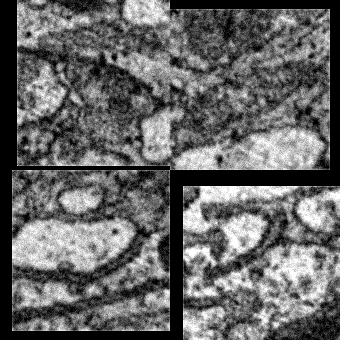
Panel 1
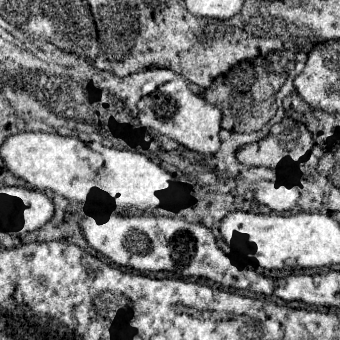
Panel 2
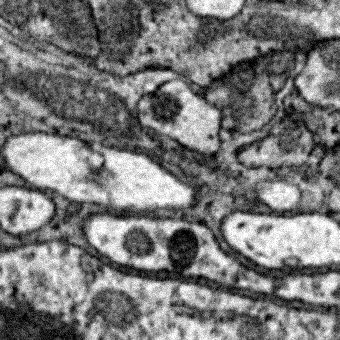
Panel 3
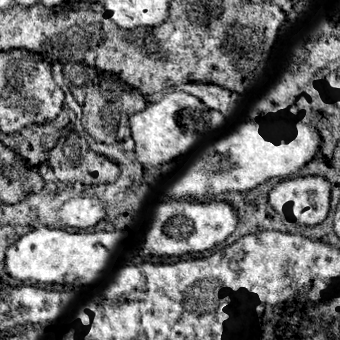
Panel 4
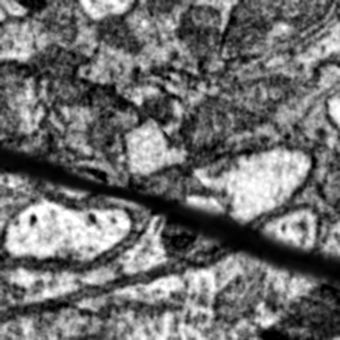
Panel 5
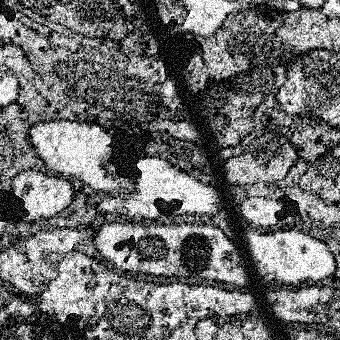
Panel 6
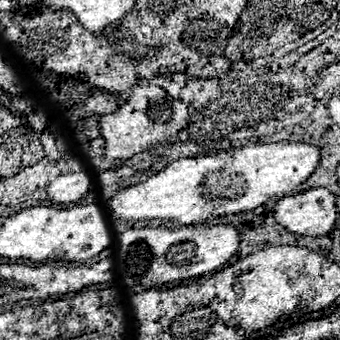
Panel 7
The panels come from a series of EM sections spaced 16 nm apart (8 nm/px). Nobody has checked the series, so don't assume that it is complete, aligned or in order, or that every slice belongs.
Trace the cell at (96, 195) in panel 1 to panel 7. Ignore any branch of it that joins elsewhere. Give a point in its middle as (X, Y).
(70, 188)

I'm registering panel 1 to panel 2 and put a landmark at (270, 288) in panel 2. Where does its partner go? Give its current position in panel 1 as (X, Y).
(85, 293)

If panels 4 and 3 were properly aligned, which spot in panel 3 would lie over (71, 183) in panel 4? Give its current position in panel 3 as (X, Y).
(291, 167)

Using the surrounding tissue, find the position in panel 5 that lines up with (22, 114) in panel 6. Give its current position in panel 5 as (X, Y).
(320, 139)

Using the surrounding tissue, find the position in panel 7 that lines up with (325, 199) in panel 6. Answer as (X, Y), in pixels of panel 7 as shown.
(13, 174)

